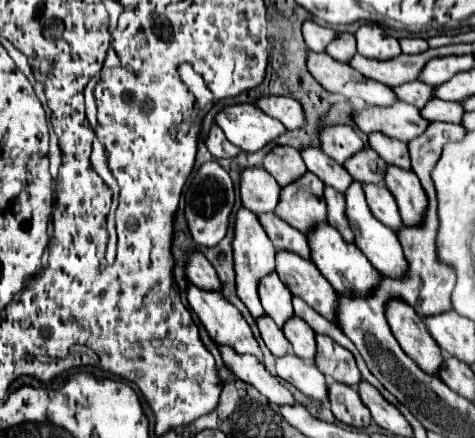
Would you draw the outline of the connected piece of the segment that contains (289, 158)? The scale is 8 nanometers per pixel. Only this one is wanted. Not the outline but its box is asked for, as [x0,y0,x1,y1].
[264,145,306,187]

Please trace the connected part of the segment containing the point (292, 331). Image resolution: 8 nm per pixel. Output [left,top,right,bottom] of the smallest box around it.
[282,317,316,363]

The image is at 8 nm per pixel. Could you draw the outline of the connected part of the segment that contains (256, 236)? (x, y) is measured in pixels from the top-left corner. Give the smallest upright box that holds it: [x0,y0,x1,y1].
[234,209,276,319]

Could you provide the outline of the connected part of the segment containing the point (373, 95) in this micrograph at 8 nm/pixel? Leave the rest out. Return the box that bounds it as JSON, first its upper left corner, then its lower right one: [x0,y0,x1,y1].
[308,51,398,107]

